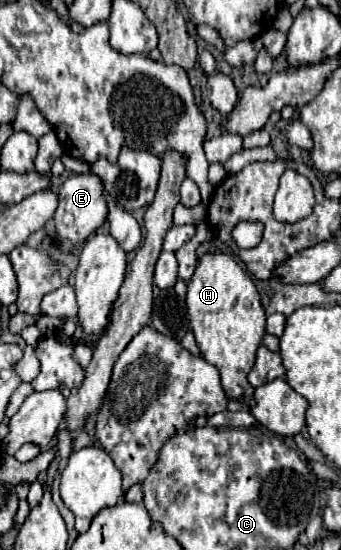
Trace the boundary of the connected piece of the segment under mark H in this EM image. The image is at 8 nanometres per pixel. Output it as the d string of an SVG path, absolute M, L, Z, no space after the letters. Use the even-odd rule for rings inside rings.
M222 252L204 254L188 284L186 308L202 358L220 370L222 388L228 400L242 400L246 408L252 408L256 404L254 388L250 386L246 374L254 366L256 350L266 334L266 312L252 278L248 278L232 256Z

